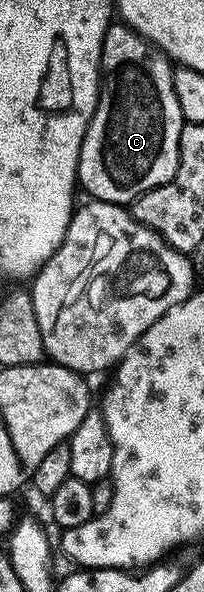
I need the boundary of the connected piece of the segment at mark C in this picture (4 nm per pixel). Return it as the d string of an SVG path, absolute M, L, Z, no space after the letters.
M121 21L111 22L102 42L102 65L98 84L98 104L84 145L78 154L78 180L91 200L99 203L129 205L152 189L174 182L180 153L180 133L184 120L176 89L172 89L174 67L163 51L158 50L142 35L138 35Z

